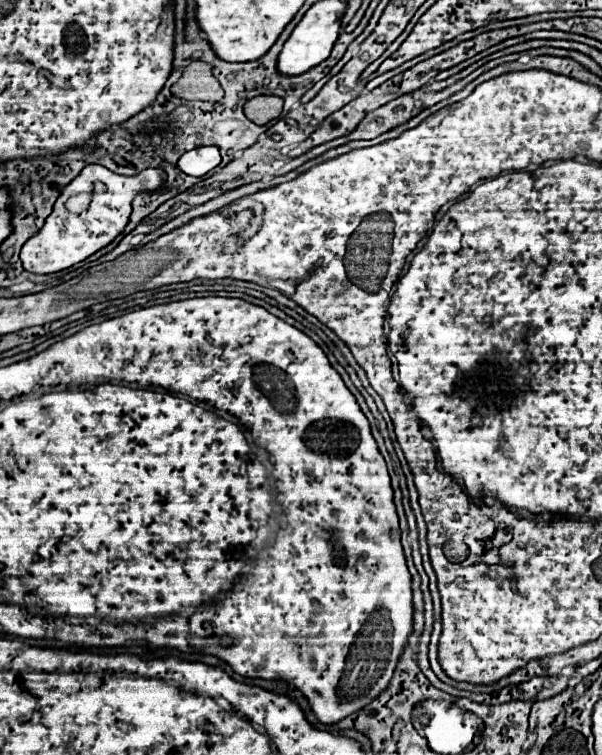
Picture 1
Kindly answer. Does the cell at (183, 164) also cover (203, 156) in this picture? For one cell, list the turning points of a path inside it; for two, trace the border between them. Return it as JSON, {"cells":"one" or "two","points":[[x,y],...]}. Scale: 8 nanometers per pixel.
{"cells":"one","points":[[195,163]]}

